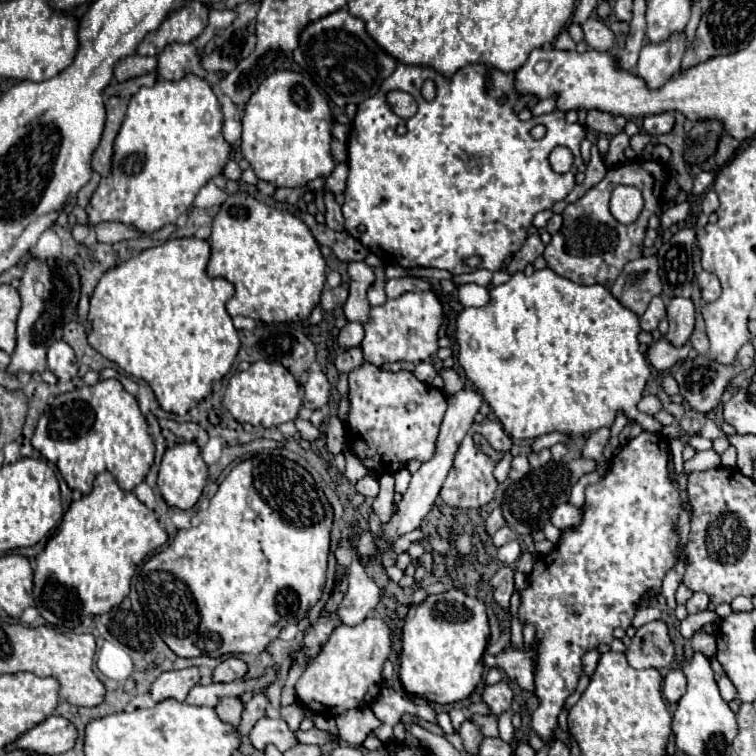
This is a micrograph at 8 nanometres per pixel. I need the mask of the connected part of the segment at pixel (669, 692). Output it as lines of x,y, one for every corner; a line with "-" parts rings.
671,669
663,679
663,693
671,705
675,705
685,695
685,687
687,687
687,681
681,669

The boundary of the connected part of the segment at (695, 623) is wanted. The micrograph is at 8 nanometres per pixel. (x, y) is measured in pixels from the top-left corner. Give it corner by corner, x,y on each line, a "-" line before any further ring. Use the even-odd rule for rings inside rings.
701,611
701,613
695,613
695,615
689,615
683,623
681,623
681,627
679,627
679,631
681,631
681,635
685,637
685,639
689,639
697,629
701,629
703,625
709,625
709,623
713,623
717,619
717,613
711,613
711,611

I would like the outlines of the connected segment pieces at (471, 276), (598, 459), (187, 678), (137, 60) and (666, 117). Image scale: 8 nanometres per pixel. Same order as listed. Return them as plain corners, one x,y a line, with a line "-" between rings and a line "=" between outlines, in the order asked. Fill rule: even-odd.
476,269
471,273
462,274
452,277
452,282
456,287
466,283
477,283
482,286
488,286
491,282
493,272
486,269
=
599,429
599,431
591,433
583,445
581,457
593,459
597,465
605,465
605,457
601,455
601,451
607,445
607,441
609,441
609,429
=
189,667
189,669
181,669
181,671
167,671
167,673
161,673
151,683
149,695
153,701
163,701
163,699
185,701
187,693
197,683
199,683
197,667
=
127,55
121,61
117,61
113,73
117,81
127,81
139,75
153,73
157,69
157,59
155,57
141,57
141,55
=
659,113
659,115
647,115
643,119
643,129
649,133
649,135
665,135
673,129
673,115
671,113

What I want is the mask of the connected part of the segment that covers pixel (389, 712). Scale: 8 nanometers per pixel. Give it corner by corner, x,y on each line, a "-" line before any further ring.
383,687
379,691
379,695
377,695
375,701
371,704
371,709
375,716
383,722
381,723
381,727
375,729
371,735
377,737
383,743
395,741
393,727
397,725
397,721
401,719
403,713
419,715
419,717
423,717
423,719
427,719
431,723
435,723
435,717
437,717
437,713
431,709
431,705
427,705
427,703
415,705
413,701
409,701
403,695
395,693
391,687

